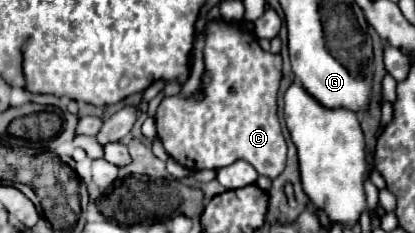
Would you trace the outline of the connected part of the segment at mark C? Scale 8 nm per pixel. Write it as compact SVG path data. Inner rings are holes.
M211 20L205 34L203 98L197 100L195 94L187 98L167 96L155 114L157 134L167 154L189 170L219 170L235 160L245 160L259 174L277 178L287 158L287 144L277 118L281 54L265 52L243 22Z

